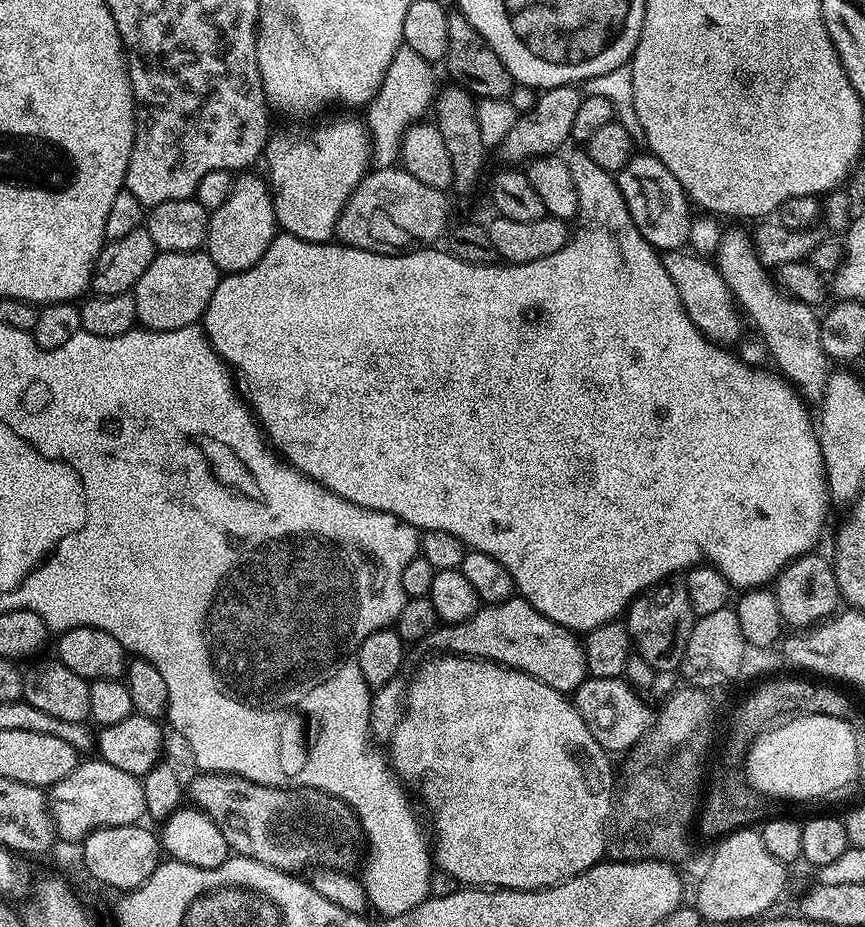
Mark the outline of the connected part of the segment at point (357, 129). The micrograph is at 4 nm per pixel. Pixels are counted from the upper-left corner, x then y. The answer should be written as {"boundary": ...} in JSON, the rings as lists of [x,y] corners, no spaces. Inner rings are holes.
{"boundary":[[[348,116],[328,120],[325,124],[316,124],[313,128],[292,128],[289,132],[278,133],[277,136],[276,133],[269,135],[263,159],[268,160],[266,179],[272,193],[277,225],[287,235],[302,238],[306,242],[323,244],[331,241],[346,202],[370,171],[373,163],[372,142],[365,121],[360,118],[351,120]]]}

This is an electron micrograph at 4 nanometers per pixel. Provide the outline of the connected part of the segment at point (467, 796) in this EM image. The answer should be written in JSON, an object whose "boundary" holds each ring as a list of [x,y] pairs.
{"boundary":[[[440,654],[437,660],[428,660],[416,672],[416,677],[406,690],[404,717],[398,722],[398,730],[390,738],[390,762],[401,777],[420,784],[420,792],[432,811],[432,820],[436,823],[434,836],[434,860],[448,876],[453,876],[464,886],[491,886],[492,888],[517,888],[523,892],[537,892],[540,888],[553,888],[564,880],[582,874],[587,868],[601,863],[606,856],[604,823],[609,823],[614,791],[614,770],[609,753],[605,752],[594,734],[582,722],[575,703],[565,693],[546,686],[535,680],[529,672],[519,672],[494,664],[491,660],[477,660],[471,656],[453,656]]]}

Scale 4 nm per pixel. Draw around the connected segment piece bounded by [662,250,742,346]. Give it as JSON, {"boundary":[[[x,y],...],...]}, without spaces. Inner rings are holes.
{"boundary":[[[688,250],[665,251],[662,259],[666,266],[666,274],[670,274],[674,286],[678,286],[678,294],[682,296],[682,306],[686,314],[690,314],[690,322],[694,322],[696,329],[712,343],[732,346],[730,344],[740,336],[742,312],[715,263]]]}

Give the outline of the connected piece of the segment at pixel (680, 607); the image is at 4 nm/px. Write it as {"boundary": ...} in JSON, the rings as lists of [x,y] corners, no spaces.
{"boundary":[[[680,582],[654,584],[641,592],[626,609],[626,623],[635,655],[645,659],[660,674],[683,665],[687,642],[697,619],[696,611],[690,606],[690,594],[686,594]]]}

